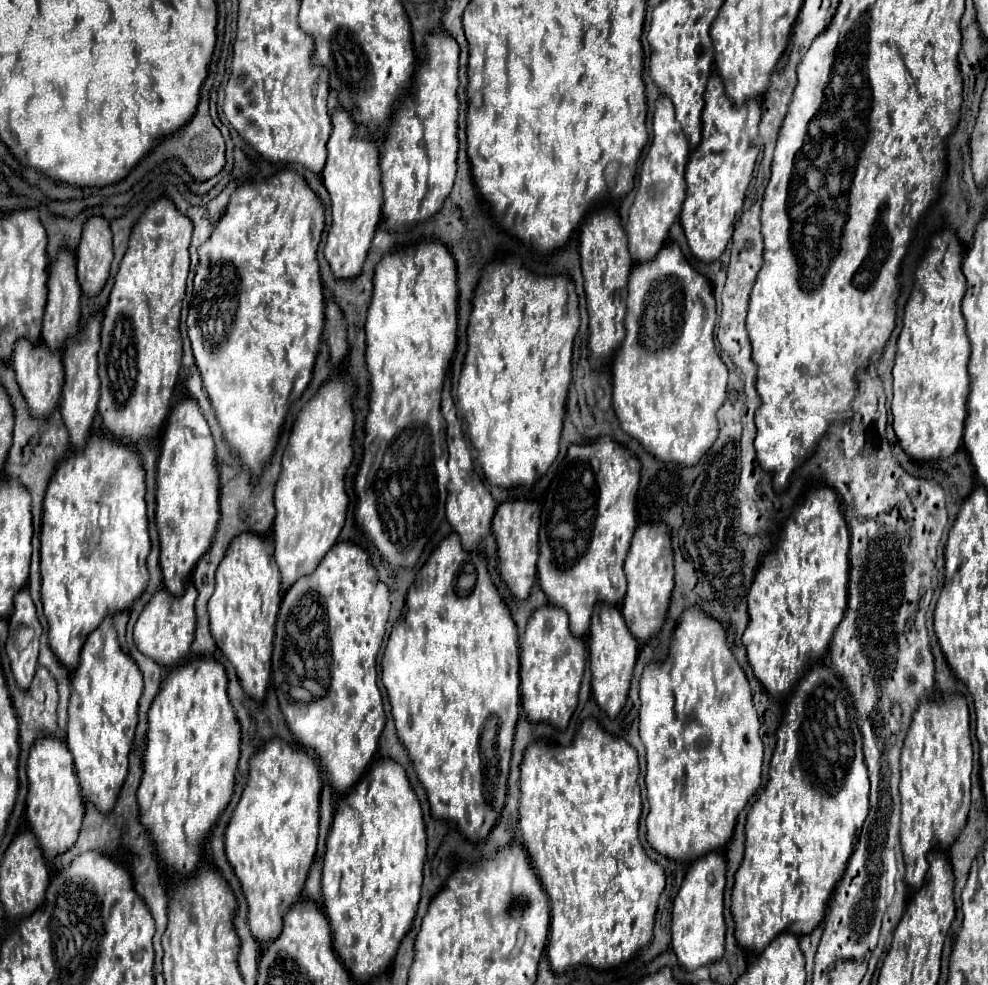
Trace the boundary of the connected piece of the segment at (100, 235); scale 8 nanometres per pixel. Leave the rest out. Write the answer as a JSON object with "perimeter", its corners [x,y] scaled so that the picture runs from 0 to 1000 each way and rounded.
{"perimeter":[[[95,219],[85,227],[77,268],[83,296],[89,301],[99,298],[107,288],[113,268],[113,236],[105,219]]]}

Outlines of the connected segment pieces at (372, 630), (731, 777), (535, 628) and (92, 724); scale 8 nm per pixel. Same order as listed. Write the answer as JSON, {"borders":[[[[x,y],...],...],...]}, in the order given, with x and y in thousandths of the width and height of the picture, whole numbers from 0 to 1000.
{"borders":[[[[340,550],[316,583],[302,587],[291,597],[283,613],[277,646],[275,696],[294,743],[304,755],[320,761],[336,798],[346,806],[364,792],[377,774],[391,733],[381,694],[381,666],[387,656],[393,623],[393,595],[383,589],[383,581],[372,562],[358,550]]],[[[702,615],[694,617],[688,625],[686,636],[682,638],[674,670],[672,672],[658,672],[652,676],[652,682],[648,688],[648,713],[650,713],[648,715],[648,749],[654,757],[654,776],[656,776],[654,804],[656,804],[656,814],[658,814],[658,826],[654,830],[654,841],[656,841],[654,849],[656,849],[658,859],[678,873],[692,873],[692,875],[702,875],[704,871],[709,871],[721,863],[731,863],[737,857],[737,853],[741,851],[747,826],[753,822],[755,814],[761,810],[761,806],[769,798],[769,790],[771,790],[769,731],[767,731],[765,721],[763,721],[763,711],[761,711],[761,703],[759,703],[759,696],[755,692],[755,686],[753,686],[751,678],[747,676],[745,668],[741,666],[741,662],[735,654],[733,636],[729,631],[725,631],[721,625],[709,621],[709,617],[702,617]]],[[[565,615],[543,617],[534,629],[526,664],[526,705],[528,721],[538,733],[557,733],[563,739],[573,739],[583,713],[593,676],[593,656],[589,648],[579,646],[575,623]]],[[[109,625],[87,648],[87,652],[81,660],[79,678],[75,678],[75,682],[73,682],[73,707],[71,707],[71,719],[69,719],[69,747],[67,747],[67,755],[69,755],[69,761],[73,763],[77,786],[81,792],[83,808],[89,814],[97,816],[99,822],[105,826],[113,822],[117,806],[121,804],[121,798],[126,796],[126,790],[130,784],[130,765],[132,765],[134,753],[136,753],[136,741],[138,741],[138,733],[140,733],[140,711],[144,707],[144,698],[146,698],[144,684],[142,684],[138,672],[134,672],[134,668],[130,668],[123,662],[115,634]]]]}

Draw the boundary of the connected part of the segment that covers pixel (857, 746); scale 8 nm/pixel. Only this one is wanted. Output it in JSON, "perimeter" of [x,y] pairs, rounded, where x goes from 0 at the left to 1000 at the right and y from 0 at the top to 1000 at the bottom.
{"perimeter":[[[824,674],[818,682],[814,682],[814,686],[808,690],[802,707],[800,707],[800,715],[796,721],[796,727],[787,739],[787,749],[785,749],[785,759],[783,759],[783,768],[779,774],[779,792],[773,800],[773,804],[767,808],[767,812],[763,814],[763,818],[757,824],[757,832],[755,832],[755,855],[753,855],[753,873],[745,885],[745,895],[743,895],[743,904],[741,904],[741,930],[745,936],[745,954],[749,960],[759,962],[763,966],[773,964],[773,960],[777,960],[777,956],[781,956],[781,952],[785,952],[791,944],[806,948],[806,950],[814,950],[820,948],[832,934],[834,924],[836,924],[836,916],[846,899],[846,895],[850,893],[850,887],[854,885],[854,879],[866,859],[866,851],[870,849],[872,837],[879,828],[879,786],[877,786],[877,776],[872,770],[872,747],[868,741],[868,725],[864,721],[862,715],[862,707],[860,703],[854,698],[852,690],[844,684],[844,680],[836,674]]]}

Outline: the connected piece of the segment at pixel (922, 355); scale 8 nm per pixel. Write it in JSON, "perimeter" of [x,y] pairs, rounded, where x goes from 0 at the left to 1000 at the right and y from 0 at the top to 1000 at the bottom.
{"perimeter":[[[949,236],[941,246],[941,254],[937,254],[927,270],[925,292],[915,313],[915,331],[903,378],[903,432],[913,457],[925,467],[957,465],[974,449],[980,402],[978,370],[982,363],[978,329],[972,317],[978,298],[974,264],[976,250],[968,242],[968,236]]]}

